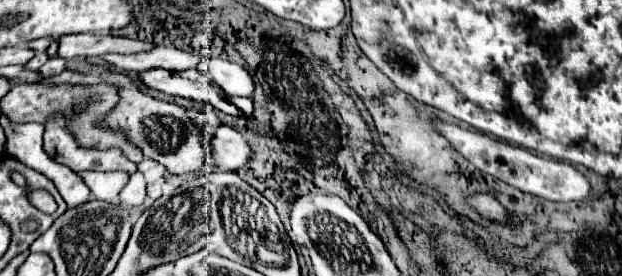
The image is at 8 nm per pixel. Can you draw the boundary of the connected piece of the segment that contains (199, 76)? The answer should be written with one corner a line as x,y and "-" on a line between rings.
154,69
150,73
142,73
142,79
148,87
164,91
168,95
178,95
194,101
210,103
212,107
220,109
226,115
250,119
244,111
240,111
236,105
230,103
230,97
210,81
210,77
202,71
186,71
186,73
170,73
164,69

